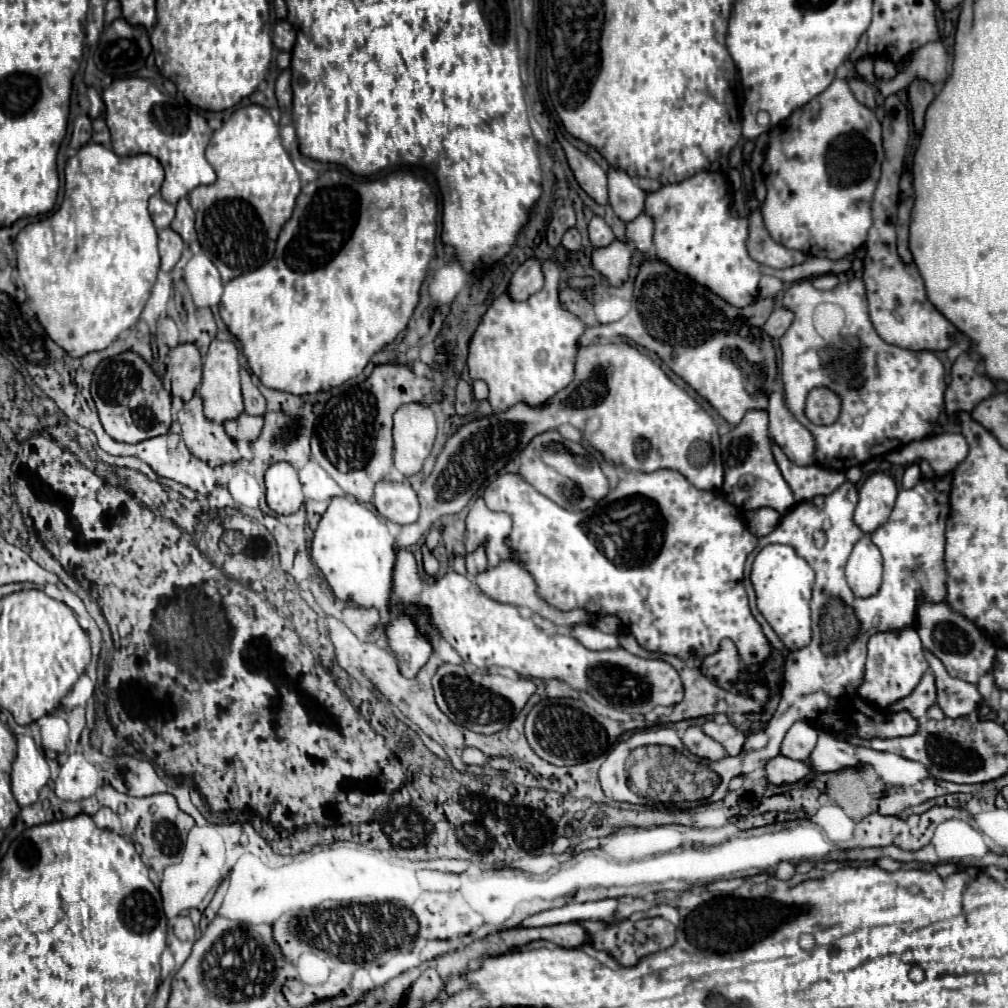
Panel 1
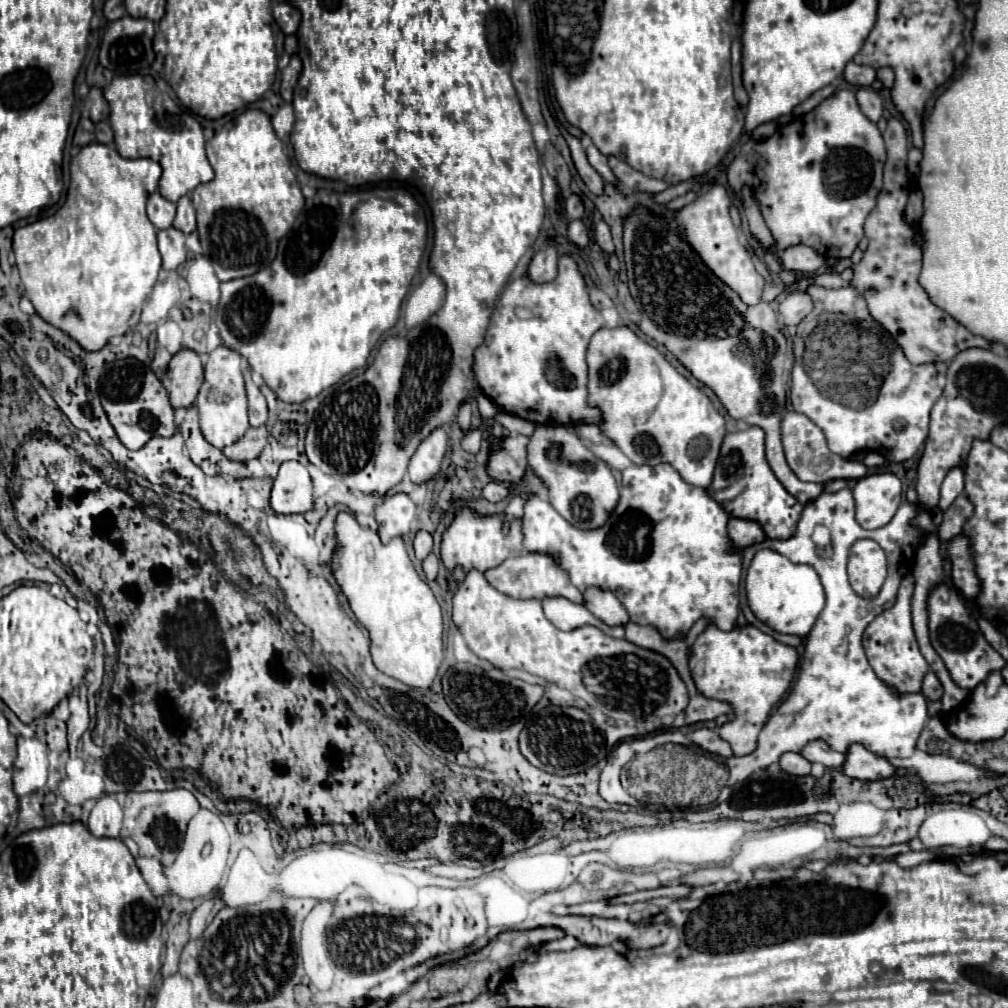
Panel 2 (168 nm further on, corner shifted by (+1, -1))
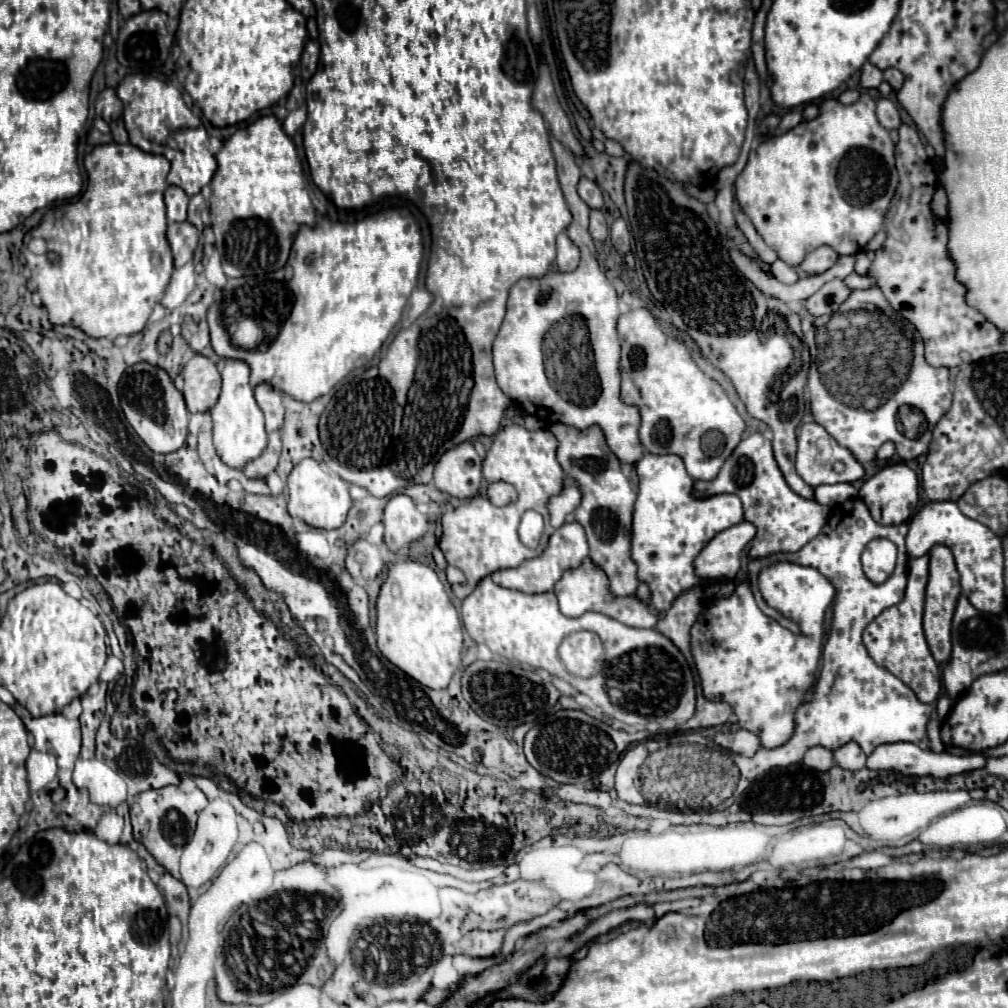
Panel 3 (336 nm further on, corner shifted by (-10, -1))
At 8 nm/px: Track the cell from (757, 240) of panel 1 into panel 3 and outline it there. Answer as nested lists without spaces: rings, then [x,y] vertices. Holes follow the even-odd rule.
[[[820,246],[816,250],[812,250],[804,262],[800,264],[800,268],[808,274],[808,276],[814,276],[814,274],[822,274],[826,272],[828,268],[832,268],[838,260],[838,254],[830,248],[830,246]]]

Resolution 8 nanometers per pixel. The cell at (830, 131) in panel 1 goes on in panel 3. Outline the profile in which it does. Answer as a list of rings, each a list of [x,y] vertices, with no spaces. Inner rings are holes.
[[[862,92],[858,102],[850,104],[850,106],[844,106],[838,100],[826,100],[826,102],[820,104],[820,110],[822,112],[820,112],[818,118],[814,118],[810,122],[800,122],[796,128],[784,132],[782,136],[774,136],[774,138],[766,140],[764,144],[760,144],[758,148],[754,148],[750,152],[746,168],[740,172],[740,176],[734,182],[736,200],[738,200],[740,208],[742,208],[742,212],[752,220],[756,232],[778,254],[778,258],[784,260],[790,266],[798,266],[802,262],[802,258],[808,252],[812,252],[814,248],[818,248],[818,246],[832,246],[840,256],[858,254],[860,250],[864,250],[864,246],[872,240],[872,236],[882,228],[882,220],[884,220],[884,216],[888,212],[890,200],[892,200],[896,184],[898,184],[898,174],[896,174],[896,168],[894,168],[894,142],[892,142],[888,130],[884,130],[884,126],[880,126],[878,118],[876,118],[876,112],[874,112],[876,104],[874,104],[874,100],[872,100],[872,96],[868,92]]]

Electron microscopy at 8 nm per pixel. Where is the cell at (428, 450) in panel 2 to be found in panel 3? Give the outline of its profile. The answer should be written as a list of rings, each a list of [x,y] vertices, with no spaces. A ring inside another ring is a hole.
[[[460,442],[460,446],[454,446],[448,450],[448,454],[442,454],[436,468],[434,468],[434,486],[454,498],[470,498],[478,492],[482,480],[482,458],[476,454],[472,442]]]

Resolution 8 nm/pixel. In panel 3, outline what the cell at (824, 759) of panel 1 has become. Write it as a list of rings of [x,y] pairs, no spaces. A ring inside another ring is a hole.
[[[890,742],[884,746],[878,746],[872,756],[868,756],[868,770],[890,770],[904,776],[938,776],[946,778],[952,774],[960,774],[966,770],[982,768],[986,762],[986,756],[982,754],[970,754],[970,756],[954,756],[948,752],[934,752],[934,750],[922,750],[916,744],[908,742]]]

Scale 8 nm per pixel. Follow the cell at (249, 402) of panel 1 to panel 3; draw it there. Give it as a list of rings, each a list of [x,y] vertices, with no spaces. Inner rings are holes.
[[[258,384],[254,388],[256,394],[256,402],[262,408],[264,416],[266,416],[266,430],[278,430],[282,426],[284,420],[284,404],[282,404],[282,394],[272,388],[270,384]]]

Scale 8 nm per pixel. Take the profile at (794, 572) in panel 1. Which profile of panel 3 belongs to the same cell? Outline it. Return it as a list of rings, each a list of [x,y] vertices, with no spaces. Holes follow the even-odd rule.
[[[788,560],[762,568],[758,586],[768,606],[798,624],[800,636],[764,616],[748,584],[738,584],[730,598],[712,600],[704,606],[702,618],[692,628],[692,656],[704,696],[718,696],[730,704],[740,726],[756,734],[762,748],[776,748],[792,736],[792,714],[814,682],[822,652],[825,613],[834,600],[834,588],[816,568]]]

